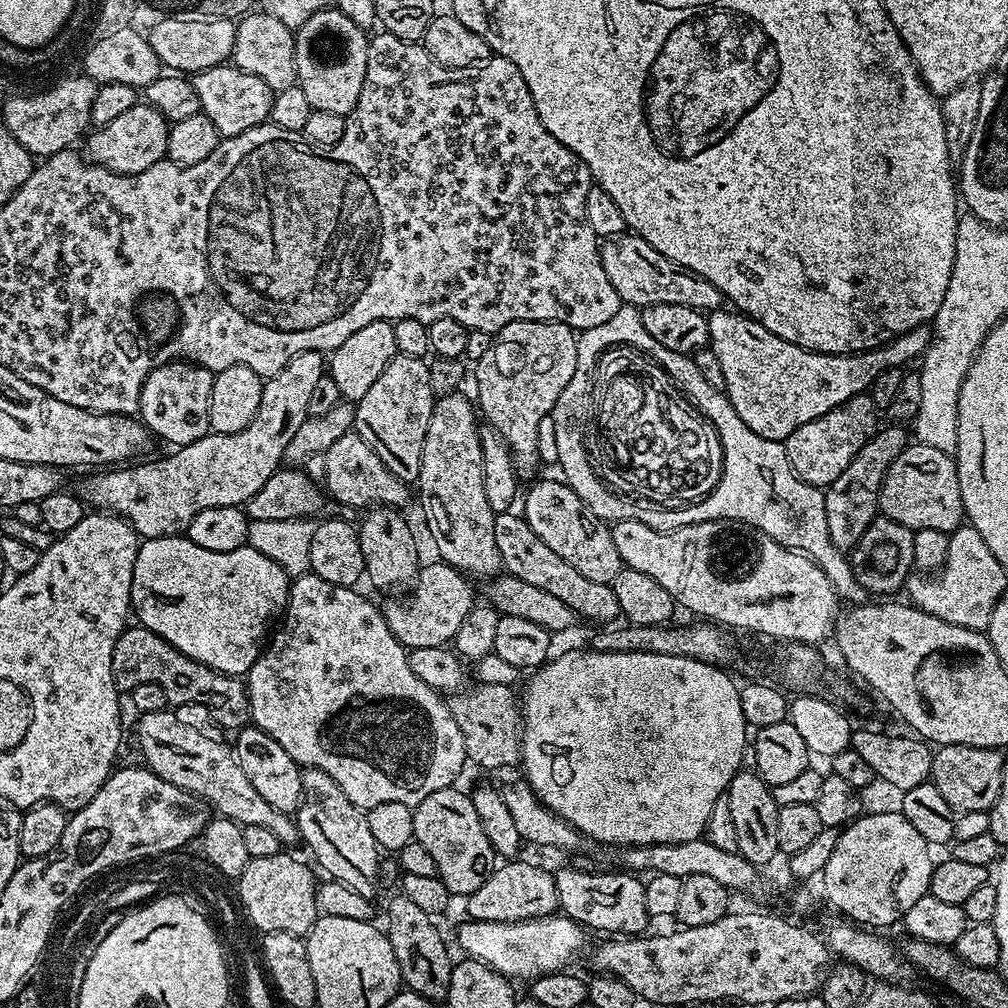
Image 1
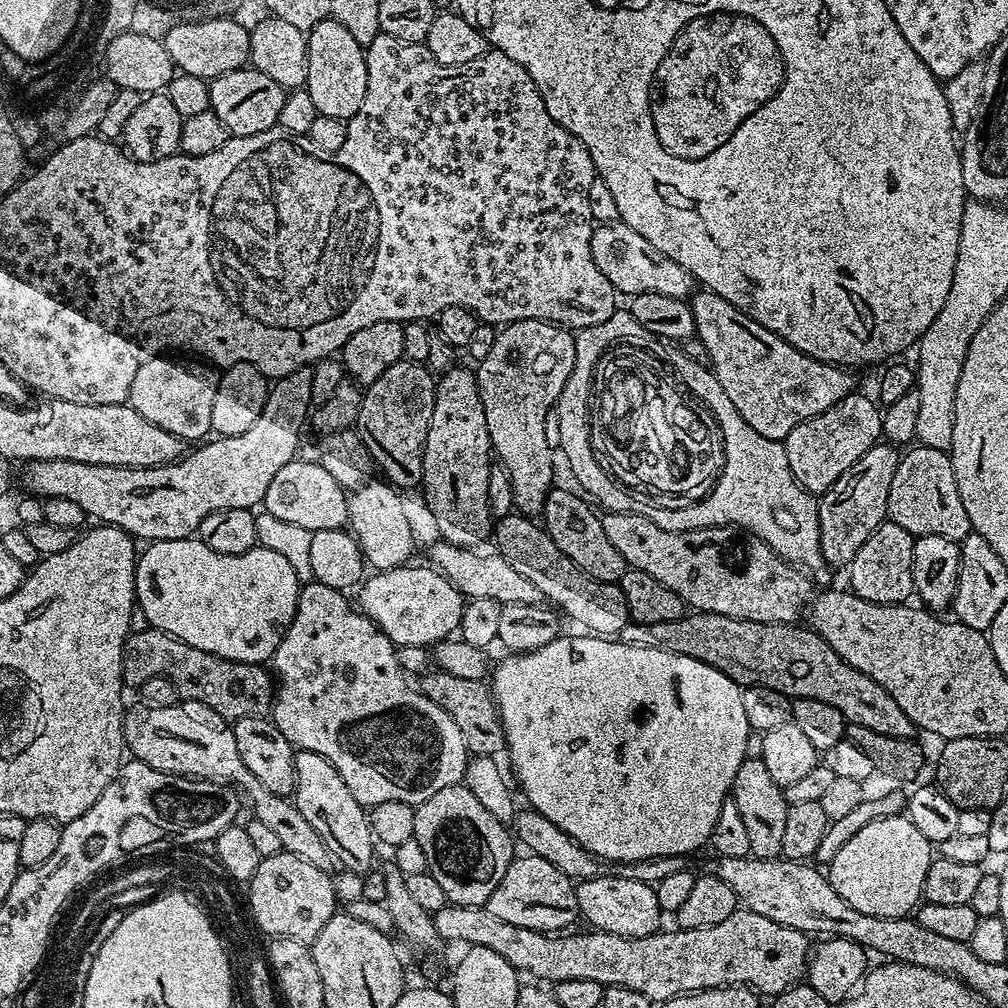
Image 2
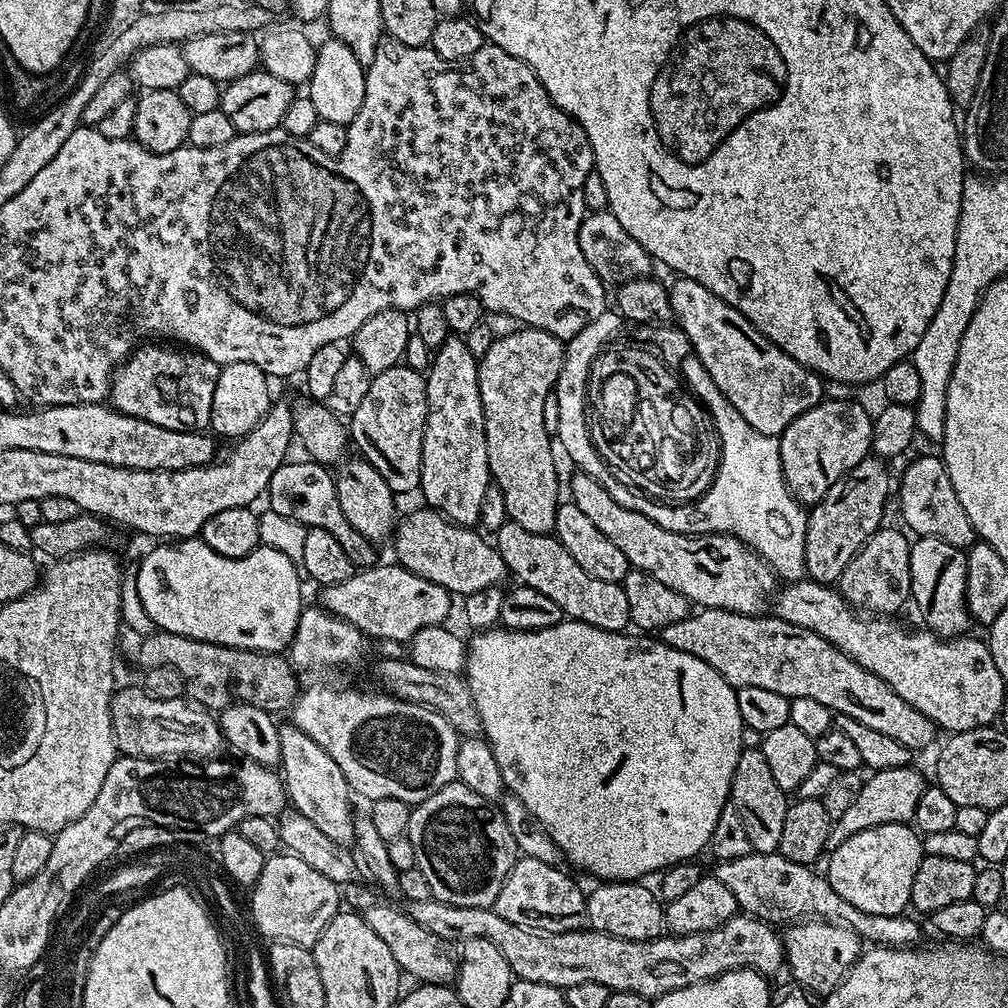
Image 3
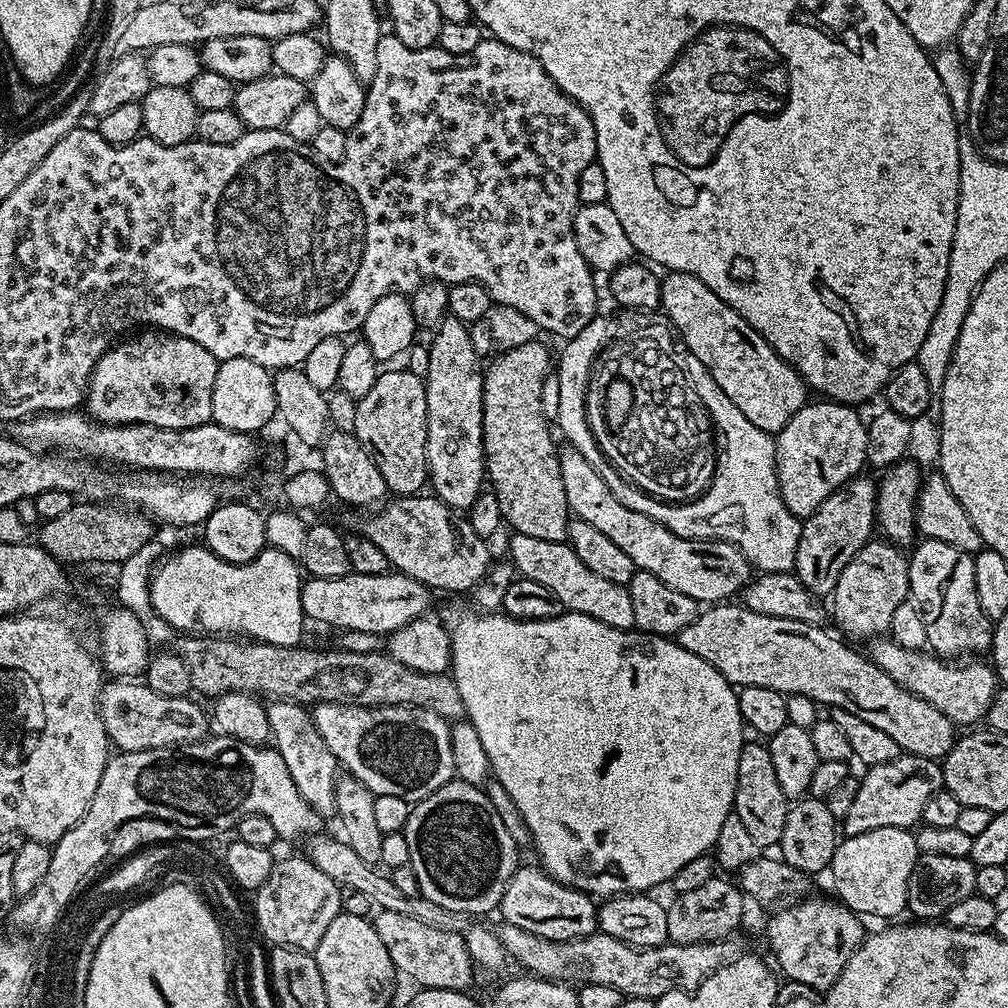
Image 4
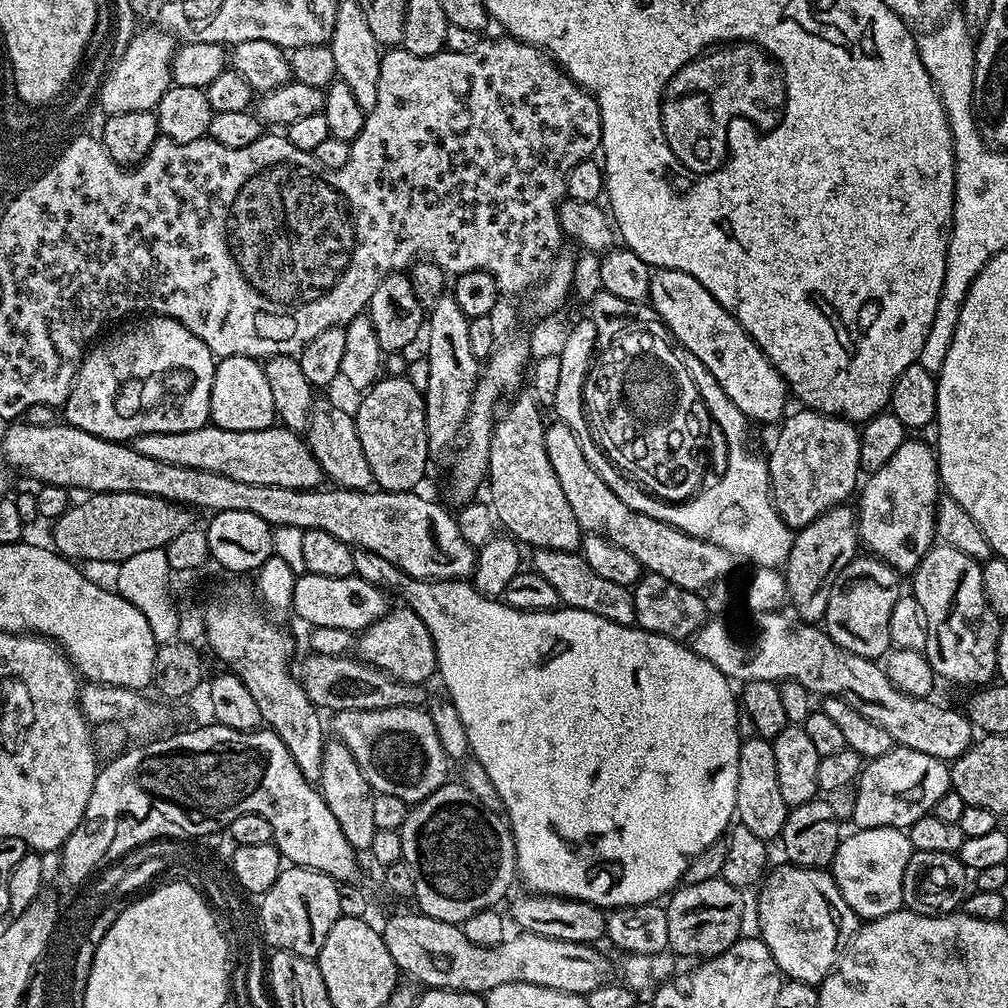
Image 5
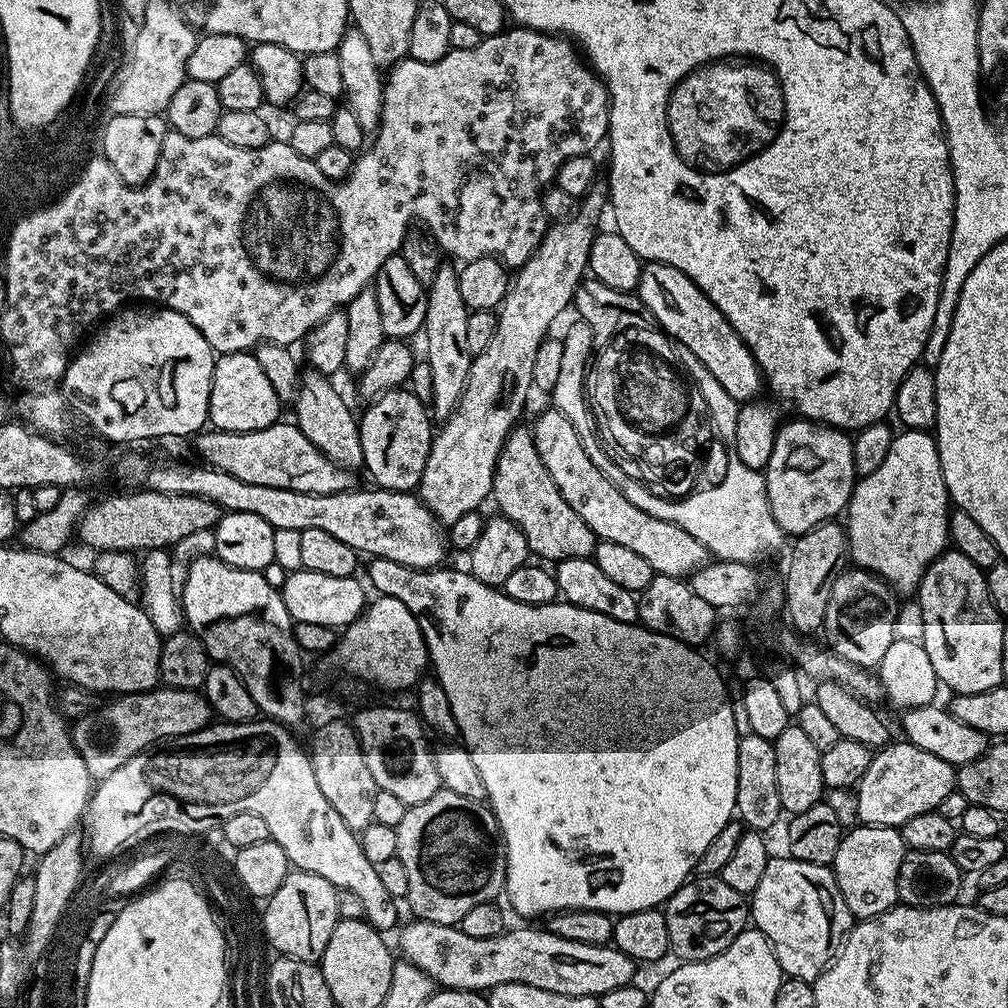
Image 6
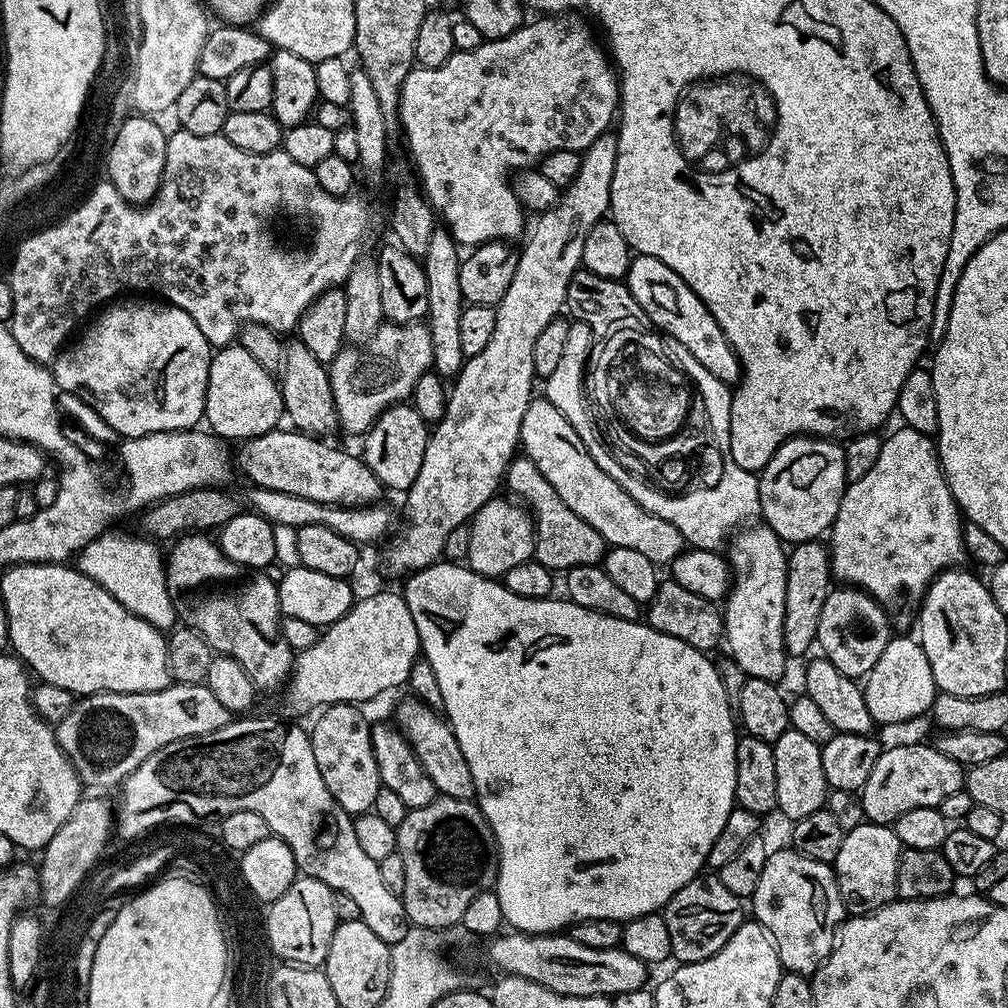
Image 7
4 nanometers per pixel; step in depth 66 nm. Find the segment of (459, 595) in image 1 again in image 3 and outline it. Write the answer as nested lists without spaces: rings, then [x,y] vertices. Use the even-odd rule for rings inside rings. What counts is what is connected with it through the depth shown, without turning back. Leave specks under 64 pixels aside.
[[[395,562],[373,563],[367,568],[353,571],[346,582],[329,584],[323,589],[319,603],[327,612],[354,625],[359,632],[373,641],[394,638],[401,642],[411,641],[418,630],[435,624],[443,625],[452,608],[453,593],[438,582],[430,582]]]

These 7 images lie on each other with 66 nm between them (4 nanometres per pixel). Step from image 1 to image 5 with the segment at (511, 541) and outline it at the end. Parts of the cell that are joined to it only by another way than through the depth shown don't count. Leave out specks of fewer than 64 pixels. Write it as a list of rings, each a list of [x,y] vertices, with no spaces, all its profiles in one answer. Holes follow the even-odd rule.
[[[537,548],[531,555],[531,571],[546,578],[546,582],[550,582],[550,586],[554,586],[554,590],[558,590],[558,598],[563,607],[586,610],[590,614],[598,614],[610,622],[635,625],[636,615],[634,614],[632,589],[618,586],[618,582],[610,582],[607,578],[601,578],[596,571],[590,570],[590,566],[579,551],[563,552],[562,550]]]

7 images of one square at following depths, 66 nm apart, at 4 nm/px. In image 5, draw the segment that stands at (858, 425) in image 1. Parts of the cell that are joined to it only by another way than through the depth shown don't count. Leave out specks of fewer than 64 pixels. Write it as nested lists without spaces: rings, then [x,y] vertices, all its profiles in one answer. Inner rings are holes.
[[[799,411],[779,425],[780,433],[772,444],[772,453],[766,456],[776,513],[793,530],[805,528],[826,510],[843,505],[847,501],[844,499],[857,491],[862,476],[857,425],[840,416],[827,416],[825,412]]]

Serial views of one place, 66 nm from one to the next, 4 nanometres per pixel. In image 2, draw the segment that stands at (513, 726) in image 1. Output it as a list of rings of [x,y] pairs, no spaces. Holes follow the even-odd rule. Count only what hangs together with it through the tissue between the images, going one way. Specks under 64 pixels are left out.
[[[429,670],[419,677],[418,687],[423,696],[442,706],[442,710],[454,718],[454,726],[462,730],[464,744],[472,756],[496,756],[499,748],[501,751],[505,747],[504,727],[500,724],[496,702],[487,683],[470,678],[454,678],[454,674]]]

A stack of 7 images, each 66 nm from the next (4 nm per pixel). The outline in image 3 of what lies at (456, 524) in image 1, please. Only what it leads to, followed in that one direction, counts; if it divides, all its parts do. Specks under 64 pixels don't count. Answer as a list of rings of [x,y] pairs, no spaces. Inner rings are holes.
[[[449,335],[448,340],[435,349],[426,379],[428,417],[419,486],[419,491],[424,492],[423,503],[456,524],[479,525],[482,497],[490,486],[490,473],[478,357],[470,354],[467,339]]]

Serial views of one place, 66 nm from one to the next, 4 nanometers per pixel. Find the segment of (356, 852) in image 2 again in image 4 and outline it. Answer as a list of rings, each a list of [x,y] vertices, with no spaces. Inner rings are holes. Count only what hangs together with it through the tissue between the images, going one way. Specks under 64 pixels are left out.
[[[291,700],[273,703],[268,708],[270,718],[270,740],[276,752],[282,754],[282,762],[286,762],[286,770],[290,770],[290,778],[294,778],[294,786],[298,786],[298,794],[310,802],[310,806],[322,818],[335,813],[336,782],[338,765],[334,754],[330,754],[330,746],[322,742],[322,734],[318,734],[318,726],[312,720],[311,711],[305,705]]]

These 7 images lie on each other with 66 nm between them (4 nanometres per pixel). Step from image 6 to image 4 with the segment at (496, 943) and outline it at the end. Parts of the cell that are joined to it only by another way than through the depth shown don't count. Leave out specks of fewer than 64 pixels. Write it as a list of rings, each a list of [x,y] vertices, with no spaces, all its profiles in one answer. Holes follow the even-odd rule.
[[[394,910],[377,911],[374,923],[378,938],[382,938],[382,946],[386,946],[386,954],[390,954],[392,965],[401,977],[409,976],[420,988],[455,992],[471,989],[474,965],[461,933],[426,926],[426,922],[418,922],[418,918],[406,914],[394,914]]]

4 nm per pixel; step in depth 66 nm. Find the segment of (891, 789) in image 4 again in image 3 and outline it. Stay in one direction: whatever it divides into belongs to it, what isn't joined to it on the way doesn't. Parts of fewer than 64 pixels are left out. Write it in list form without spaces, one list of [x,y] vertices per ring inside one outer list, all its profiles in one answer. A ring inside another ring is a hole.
[[[916,766],[872,772],[865,779],[862,790],[858,790],[858,798],[854,798],[854,803],[846,809],[846,814],[834,821],[828,835],[828,848],[842,846],[846,838],[858,834],[863,828],[883,824],[908,824],[912,820],[914,810],[918,810],[918,798],[922,798],[925,787],[924,776]]]

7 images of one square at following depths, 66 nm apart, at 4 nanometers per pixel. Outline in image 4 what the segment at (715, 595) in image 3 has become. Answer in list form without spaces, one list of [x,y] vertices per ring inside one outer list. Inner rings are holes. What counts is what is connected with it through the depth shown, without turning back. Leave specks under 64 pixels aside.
[[[571,446],[565,447],[565,452],[563,449],[559,453],[559,457],[562,486],[566,486],[566,502],[569,513],[575,519],[590,522],[590,526],[594,526],[594,530],[606,534],[606,538],[610,538],[610,542],[614,542],[614,546],[619,546],[632,559],[639,571],[654,574],[658,578],[662,578],[662,582],[666,582],[666,586],[674,586],[674,590],[682,590],[682,594],[690,594],[690,598],[701,602],[731,601],[735,597],[732,595],[735,592],[736,595],[743,593],[746,585],[753,579],[752,565],[739,552],[735,544],[725,540],[687,540],[682,538],[671,532],[666,525],[659,524],[654,518],[650,518],[646,514],[638,514],[638,510],[630,510],[626,506],[622,506],[622,502],[618,502],[618,498],[614,498],[614,494],[610,494],[610,486],[606,486],[606,482],[602,482],[602,478],[598,478],[594,466],[590,466],[590,462],[586,462],[586,458],[582,458],[582,454],[578,454]]]

